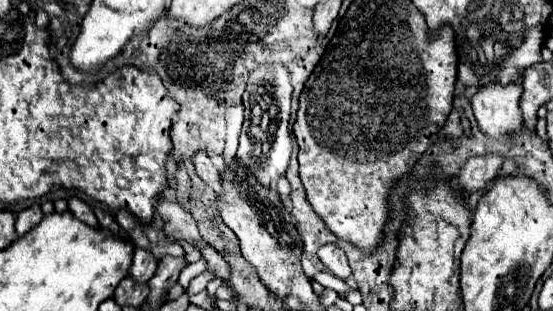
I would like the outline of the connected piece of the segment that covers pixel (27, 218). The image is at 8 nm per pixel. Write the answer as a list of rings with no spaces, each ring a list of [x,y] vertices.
[[[38,203],[32,205],[32,207],[28,207],[28,209],[24,209],[24,211],[20,211],[18,217],[16,217],[16,233],[18,233],[18,237],[22,237],[34,225],[38,225],[42,221],[42,217],[44,215],[42,215],[42,209],[40,209]]]

